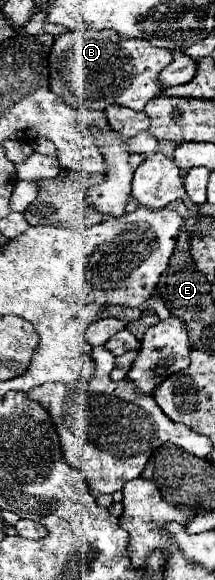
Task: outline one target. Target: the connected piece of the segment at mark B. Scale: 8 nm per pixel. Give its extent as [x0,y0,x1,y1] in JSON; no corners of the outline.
[49,30,173,112]

